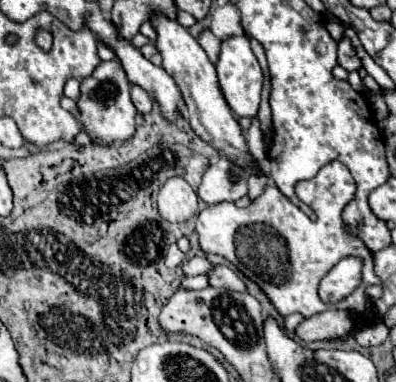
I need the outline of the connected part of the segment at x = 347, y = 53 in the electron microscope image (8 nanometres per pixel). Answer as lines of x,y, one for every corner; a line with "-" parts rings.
342,39
338,43
338,65
344,67
348,73
352,73
352,71
362,67
362,63
358,61
354,49
350,49
350,41
346,41
346,39

